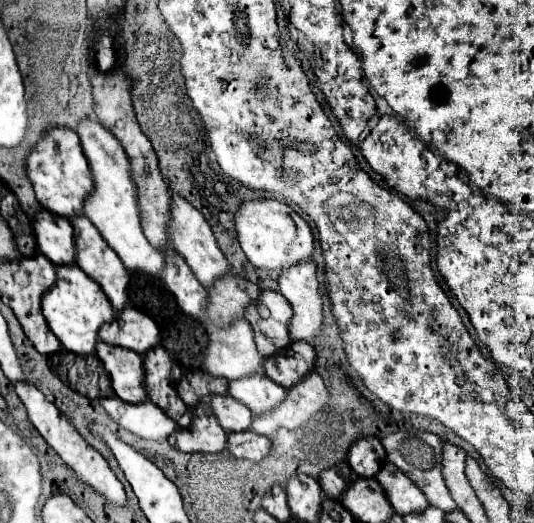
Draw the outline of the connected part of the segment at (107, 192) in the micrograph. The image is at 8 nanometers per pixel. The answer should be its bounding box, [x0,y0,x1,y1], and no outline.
[78,121,166,277]

